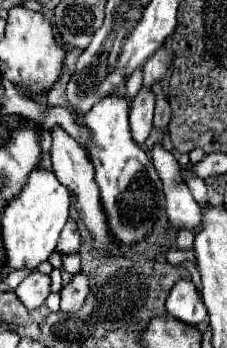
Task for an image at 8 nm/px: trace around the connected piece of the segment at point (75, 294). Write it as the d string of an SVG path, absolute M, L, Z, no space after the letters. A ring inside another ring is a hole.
M78 272L72 276L72 280L62 288L60 292L62 302L60 302L60 310L70 314L74 310L82 308L82 302L88 296L88 278L84 272Z

